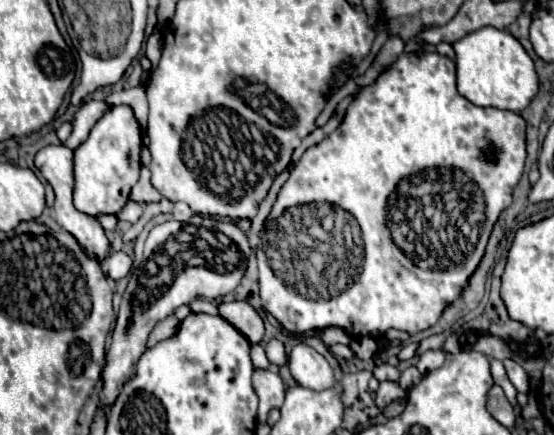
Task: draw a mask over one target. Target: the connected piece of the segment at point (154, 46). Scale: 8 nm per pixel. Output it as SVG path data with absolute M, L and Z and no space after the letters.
M152 34L152 36L148 38L148 42L146 42L146 56L148 56L148 58L150 58L150 62L152 62L152 70L150 70L148 78L152 78L154 70L158 68L160 52L162 52L162 38L160 38L160 34Z

